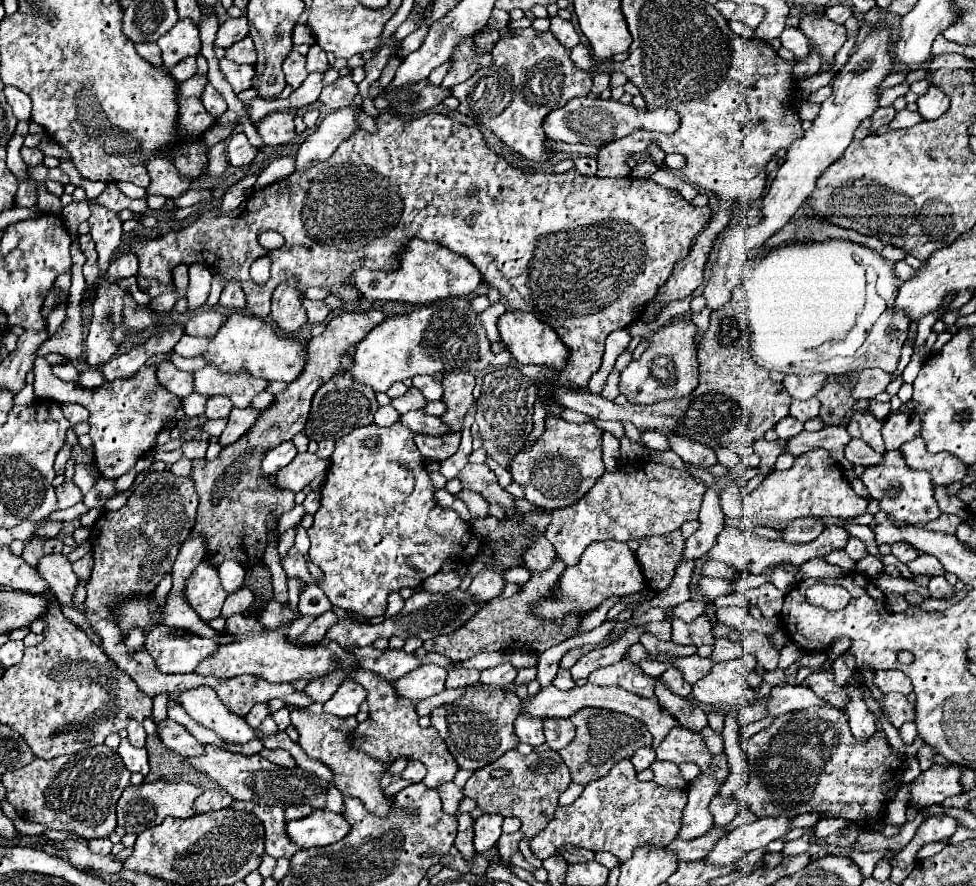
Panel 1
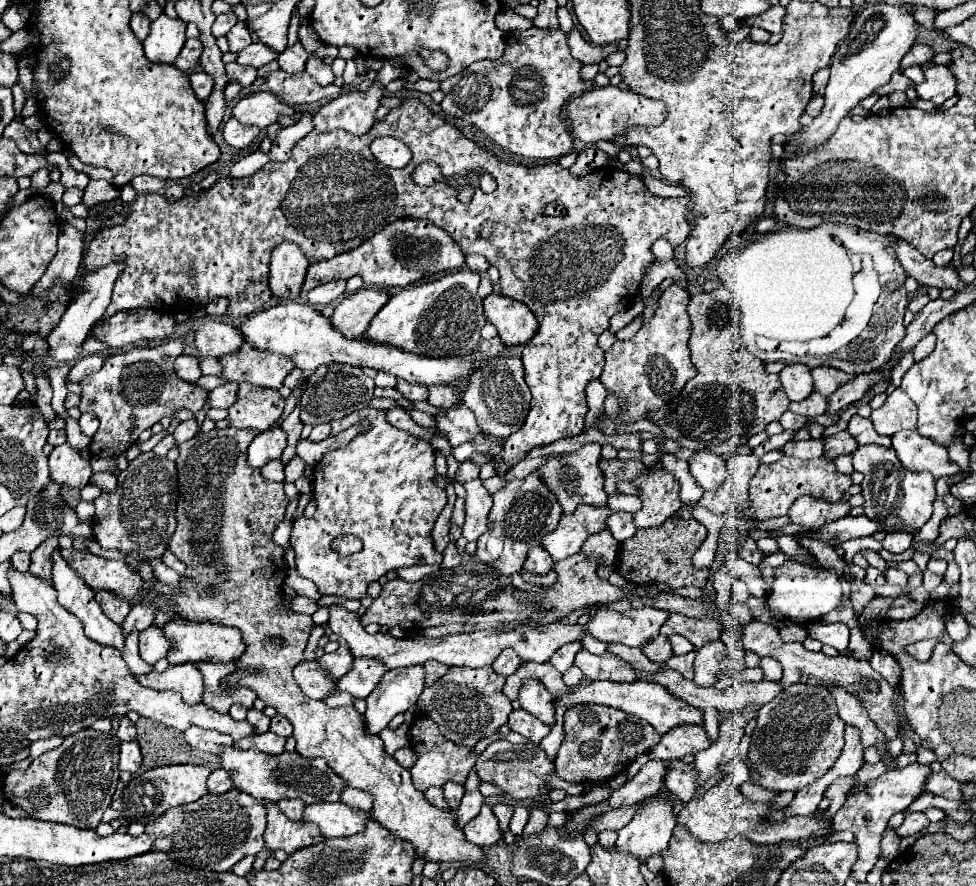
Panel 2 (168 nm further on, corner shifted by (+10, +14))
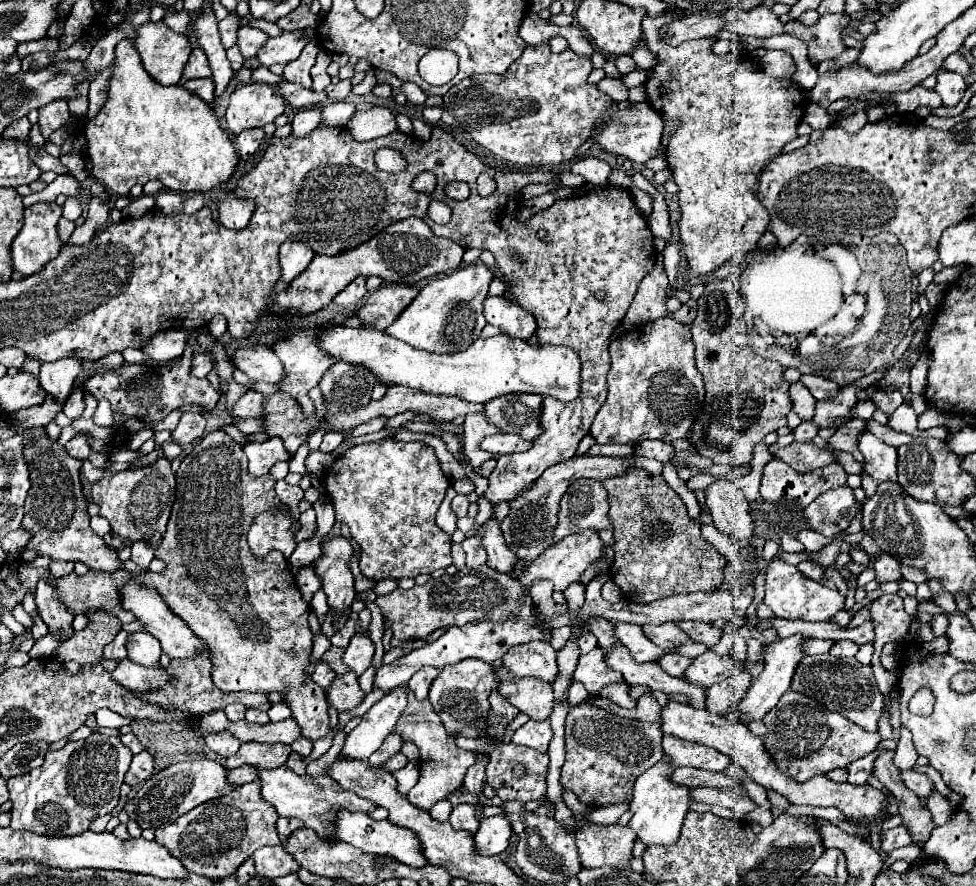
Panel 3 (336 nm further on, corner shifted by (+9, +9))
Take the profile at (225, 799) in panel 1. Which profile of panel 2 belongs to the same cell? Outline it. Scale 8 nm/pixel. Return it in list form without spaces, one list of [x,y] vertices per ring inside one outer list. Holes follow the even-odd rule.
[[[216,768],[208,778],[210,792],[228,792],[228,790],[232,790],[232,784],[234,782],[232,782],[228,770],[224,770],[224,768]]]

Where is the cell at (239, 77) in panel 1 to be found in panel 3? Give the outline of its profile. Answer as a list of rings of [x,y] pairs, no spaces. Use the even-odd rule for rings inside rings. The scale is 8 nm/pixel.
[[[305,29],[299,33],[283,33],[279,37],[271,37],[259,49],[257,59],[265,67],[271,67],[275,63],[287,65],[289,61],[299,57],[299,53],[307,45],[307,41],[315,41],[315,29]]]

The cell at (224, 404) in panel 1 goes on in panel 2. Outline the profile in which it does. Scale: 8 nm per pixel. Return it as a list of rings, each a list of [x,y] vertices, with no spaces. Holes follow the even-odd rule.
[[[228,382],[212,390],[208,396],[208,402],[212,408],[230,408],[236,402],[236,398],[238,398],[238,386]]]

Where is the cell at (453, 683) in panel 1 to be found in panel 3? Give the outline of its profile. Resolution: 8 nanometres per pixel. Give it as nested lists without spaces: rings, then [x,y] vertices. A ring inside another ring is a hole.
[[[425,667],[425,669],[419,669],[411,679],[409,679],[409,689],[415,693],[415,697],[419,701],[427,699],[427,693],[429,693],[429,687],[431,683],[435,681],[435,677],[439,675],[439,669],[433,669],[433,667]]]

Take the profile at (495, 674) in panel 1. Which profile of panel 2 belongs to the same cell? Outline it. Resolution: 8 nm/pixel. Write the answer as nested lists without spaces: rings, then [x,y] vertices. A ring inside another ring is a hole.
[[[506,648],[506,650],[502,650],[500,654],[498,654],[498,658],[492,662],[492,668],[498,672],[498,674],[502,674],[502,676],[510,676],[510,674],[514,674],[522,664],[526,664],[512,648]]]

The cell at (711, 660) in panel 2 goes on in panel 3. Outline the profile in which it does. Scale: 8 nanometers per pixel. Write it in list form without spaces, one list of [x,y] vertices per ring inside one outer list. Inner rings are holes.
[[[735,675],[731,679],[719,681],[717,685],[711,685],[705,689],[707,693],[707,711],[721,715],[727,713],[729,719],[739,721],[737,703],[743,699],[745,691],[751,685],[751,675]]]

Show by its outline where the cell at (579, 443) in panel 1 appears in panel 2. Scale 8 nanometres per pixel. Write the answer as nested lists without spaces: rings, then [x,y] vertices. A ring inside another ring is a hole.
[[[588,444],[578,452],[570,452],[560,458],[552,456],[544,466],[538,468],[538,472],[544,472],[544,480],[548,480],[548,486],[556,494],[566,514],[572,514],[580,504],[590,504],[590,506],[608,504],[608,494],[604,492],[604,476],[598,468],[598,460],[600,460],[600,444]]]

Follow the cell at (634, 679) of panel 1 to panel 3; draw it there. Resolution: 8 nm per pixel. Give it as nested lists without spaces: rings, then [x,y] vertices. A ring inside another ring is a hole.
[[[595,647],[587,655],[579,655],[573,679],[581,681],[591,695],[595,695],[607,683],[623,681],[621,673],[609,669],[609,665],[605,661],[605,651],[601,647]]]

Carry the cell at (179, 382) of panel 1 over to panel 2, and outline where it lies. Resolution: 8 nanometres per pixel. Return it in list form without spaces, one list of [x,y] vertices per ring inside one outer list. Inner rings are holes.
[[[186,354],[178,356],[174,362],[174,368],[176,368],[176,374],[186,382],[196,382],[202,376],[196,356],[186,356]]]

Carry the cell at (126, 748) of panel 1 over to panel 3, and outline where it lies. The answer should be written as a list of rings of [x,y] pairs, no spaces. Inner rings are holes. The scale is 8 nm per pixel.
[[[141,751],[133,757],[129,771],[125,773],[125,783],[131,787],[139,785],[151,777],[151,771],[153,771],[153,757],[147,751]]]

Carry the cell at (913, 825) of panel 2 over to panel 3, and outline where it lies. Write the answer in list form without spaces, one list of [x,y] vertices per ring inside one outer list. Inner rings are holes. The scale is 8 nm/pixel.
[[[899,825],[895,829],[885,831],[881,839],[881,849],[897,849],[911,843],[913,843],[913,837],[909,837],[909,829],[905,829],[905,825]]]

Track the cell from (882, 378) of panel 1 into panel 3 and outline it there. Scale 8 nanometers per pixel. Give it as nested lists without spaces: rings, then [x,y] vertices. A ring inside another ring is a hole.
[[[801,375],[801,383],[811,391],[811,395],[817,401],[821,401],[825,397],[835,397],[841,391],[841,387],[835,381],[819,377],[819,375]]]

